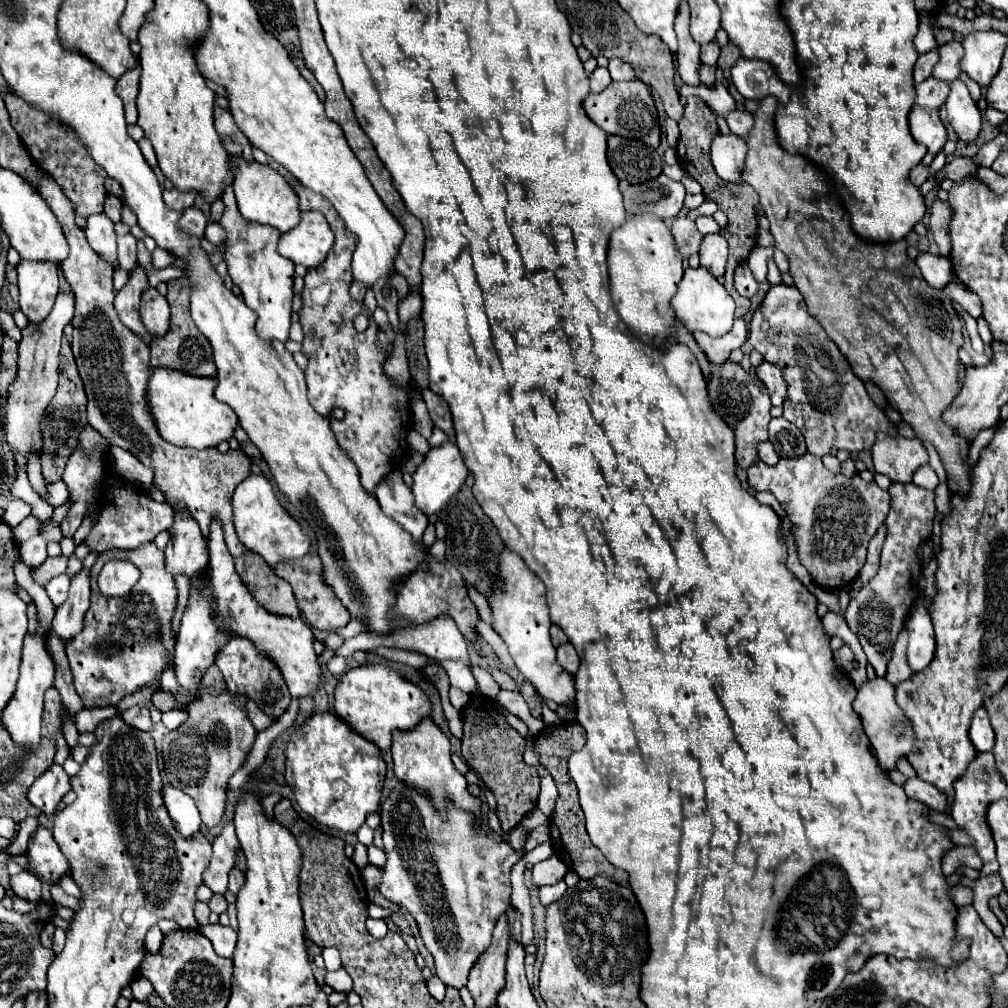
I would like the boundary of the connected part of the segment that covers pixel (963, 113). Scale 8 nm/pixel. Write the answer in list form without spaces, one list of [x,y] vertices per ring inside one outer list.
[[[962,79],[950,81],[950,93],[946,97],[946,111],[948,111],[948,121],[954,127],[956,135],[964,139],[966,143],[972,143],[978,137],[980,131],[980,111],[976,103],[970,97],[970,91]]]

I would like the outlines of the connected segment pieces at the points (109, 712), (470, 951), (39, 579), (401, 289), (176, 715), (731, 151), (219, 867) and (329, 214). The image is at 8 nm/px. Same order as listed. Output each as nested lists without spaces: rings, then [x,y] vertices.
[[[112,705],[112,707],[104,707],[104,709],[82,709],[76,717],[74,717],[74,723],[78,727],[80,733],[84,731],[94,731],[94,727],[104,721],[104,719],[110,719],[110,717],[116,717],[118,715],[118,707]]]
[[[396,785],[382,805],[382,829],[384,829],[384,853],[386,863],[380,867],[382,881],[378,885],[380,893],[408,911],[418,927],[422,941],[430,955],[434,957],[436,975],[444,985],[462,989],[468,983],[468,973],[482,955],[492,939],[496,919],[508,909],[510,897],[510,869],[516,861],[526,855],[526,849],[516,851],[508,841],[492,841],[486,833],[474,833],[474,817],[460,809],[450,809],[448,819],[436,811],[430,799],[406,785]]]
[[[60,555],[60,557],[48,557],[36,571],[32,571],[32,577],[38,585],[44,585],[48,583],[54,575],[60,575],[64,573],[68,567],[68,557]]]
[[[394,273],[394,275],[390,277],[390,283],[392,283],[392,287],[396,289],[396,293],[398,293],[398,297],[400,297],[400,299],[404,299],[404,297],[408,295],[408,291],[410,291],[410,285],[408,285],[408,281],[404,279],[404,275],[398,275],[398,273]]]
[[[166,711],[162,713],[162,723],[166,725],[168,731],[178,729],[186,721],[186,711]]]
[[[716,135],[712,141],[712,165],[720,171],[720,177],[732,183],[744,183],[744,159],[746,159],[746,143],[732,135]]]
[[[224,825],[222,833],[212,843],[212,859],[204,873],[204,885],[208,885],[214,893],[226,893],[228,889],[228,873],[234,867],[234,857],[238,849],[238,839],[232,833],[234,825]]]
[[[294,183],[292,187],[300,199],[300,207],[304,211],[314,209],[324,213],[336,235],[336,243],[328,259],[318,269],[310,269],[304,277],[304,305],[300,309],[300,323],[304,327],[302,353],[308,357],[308,399],[312,407],[326,417],[334,407],[344,409],[346,417],[342,421],[330,421],[330,427],[340,449],[358,467],[362,487],[368,493],[374,493],[378,483],[388,473],[398,469],[408,449],[406,437],[410,431],[410,409],[406,389],[398,389],[382,373],[384,357],[376,347],[378,325],[372,323],[364,333],[358,333],[352,325],[352,319],[358,313],[364,313],[364,305],[352,301],[348,295],[348,287],[352,283],[350,259],[356,243],[354,235],[344,229],[334,207],[322,195],[308,191],[300,183]]]

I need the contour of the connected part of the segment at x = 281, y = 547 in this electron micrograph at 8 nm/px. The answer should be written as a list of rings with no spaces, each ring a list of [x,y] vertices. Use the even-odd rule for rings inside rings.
[[[250,475],[248,479],[244,479],[232,495],[232,507],[234,507],[234,527],[240,541],[250,551],[262,555],[270,567],[276,567],[282,561],[300,559],[308,555],[312,545],[310,537],[302,531],[300,523],[280,505],[270,481],[264,475]]]

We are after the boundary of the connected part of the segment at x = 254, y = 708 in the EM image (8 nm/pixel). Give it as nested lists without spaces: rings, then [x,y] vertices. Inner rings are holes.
[[[248,701],[248,715],[250,715],[250,721],[254,723],[254,727],[256,727],[258,731],[262,731],[262,729],[270,727],[274,721],[278,721],[278,717],[266,715],[254,701]]]

